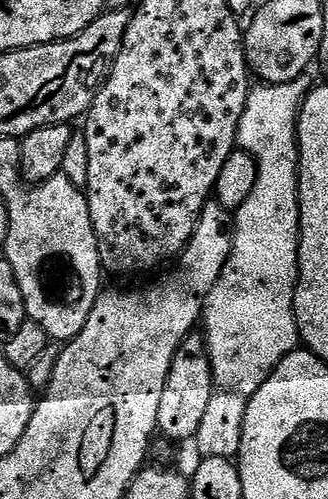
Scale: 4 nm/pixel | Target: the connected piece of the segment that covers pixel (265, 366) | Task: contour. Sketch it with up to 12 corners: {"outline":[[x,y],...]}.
{"outline":[[254,84],[256,159],[203,310],[214,392],[195,446],[240,454],[246,399],[299,345],[297,116],[310,91]]}

